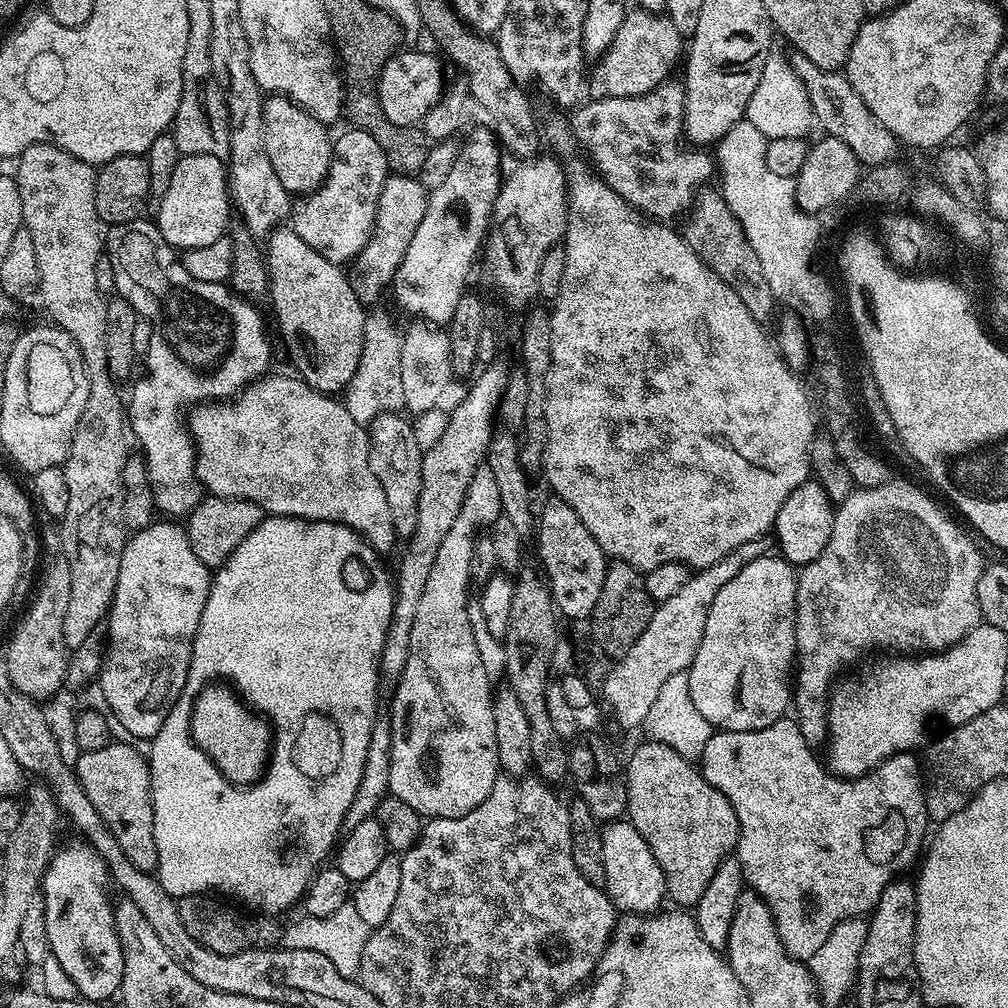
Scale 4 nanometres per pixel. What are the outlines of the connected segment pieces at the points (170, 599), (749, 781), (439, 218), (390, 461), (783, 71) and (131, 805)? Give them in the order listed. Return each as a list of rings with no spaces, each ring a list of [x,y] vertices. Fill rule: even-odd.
[[[153,522],[148,528],[144,528],[141,532],[129,535],[124,545],[124,553],[122,554],[122,562],[118,570],[118,586],[116,593],[112,599],[112,606],[106,617],[106,651],[104,654],[104,664],[100,667],[98,677],[98,685],[100,684],[100,692],[104,695],[104,704],[110,710],[114,710],[114,714],[118,714],[118,722],[122,722],[126,726],[126,730],[130,730],[130,734],[137,741],[151,741],[153,736],[158,734],[158,730],[162,730],[162,722],[166,718],[170,709],[172,709],[172,701],[177,700],[182,694],[182,690],[188,681],[188,671],[190,670],[190,658],[192,657],[192,647],[194,646],[194,638],[198,634],[198,624],[202,622],[202,610],[206,606],[206,598],[210,594],[210,586],[212,585],[213,573],[198,558],[198,554],[194,554],[194,550],[188,541],[188,533],[183,527],[175,528],[175,523],[164,522],[168,524],[160,524]]]
[[[781,718],[762,730],[746,730],[745,732],[726,732],[723,730],[713,731],[710,742],[702,750],[698,758],[698,767],[703,772],[706,782],[714,786],[734,806],[734,814],[738,814],[740,823],[740,842],[738,845],[738,859],[744,866],[744,879],[747,887],[758,893],[760,898],[768,903],[768,909],[778,930],[778,938],[782,946],[793,956],[795,960],[806,962],[814,954],[818,954],[822,942],[830,938],[834,926],[843,920],[854,920],[871,913],[880,901],[882,890],[890,881],[904,872],[912,863],[917,860],[922,852],[922,845],[925,843],[924,831],[930,827],[928,819],[928,807],[924,801],[924,789],[926,787],[925,777],[922,775],[922,764],[919,759],[915,760],[912,752],[899,752],[888,760],[884,760],[867,772],[864,776],[845,778],[828,771],[827,767],[815,756],[813,745],[806,742],[806,738],[798,735],[798,725],[795,719]]]
[[[491,127],[476,128],[469,134],[468,141],[463,141],[446,182],[438,189],[428,192],[425,217],[422,218],[418,230],[414,231],[410,248],[406,251],[395,280],[391,283],[390,292],[396,295],[397,306],[405,308],[412,316],[421,316],[419,319],[429,325],[447,325],[448,319],[454,314],[454,306],[458,306],[458,298],[466,295],[464,283],[472,272],[472,259],[475,258],[476,251],[479,248],[481,251],[485,243],[492,218],[492,203],[500,192],[502,171],[500,172],[499,147],[501,148],[501,145]]]
[[[399,411],[383,412],[370,423],[370,451],[372,469],[386,490],[386,502],[390,502],[390,514],[396,527],[397,537],[409,538],[415,533],[418,522],[419,496],[423,490],[422,450],[414,438],[414,430],[408,420],[404,421]]]
[[[776,54],[769,55],[764,63],[762,76],[758,80],[754,94],[751,95],[745,112],[745,119],[768,139],[800,138],[805,139],[815,125],[815,116],[809,104],[808,91],[797,75],[795,67]]]
[[[113,742],[102,750],[80,752],[74,771],[86,790],[94,810],[102,814],[106,826],[122,846],[126,858],[143,872],[159,869],[158,850],[154,842],[154,806],[152,805],[152,769],[149,761],[128,742]]]

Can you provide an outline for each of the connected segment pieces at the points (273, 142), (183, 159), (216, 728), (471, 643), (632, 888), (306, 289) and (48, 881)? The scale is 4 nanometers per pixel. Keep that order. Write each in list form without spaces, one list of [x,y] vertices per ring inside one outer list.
[[[272,94],[265,99],[266,154],[270,154],[270,162],[274,165],[274,174],[278,174],[278,182],[282,182],[289,194],[315,192],[328,176],[334,159],[334,140],[331,135],[328,137],[328,128],[325,121],[311,116],[287,96]]]
[[[193,151],[193,156],[181,155],[174,166],[173,177],[170,178],[170,188],[162,198],[161,212],[154,218],[154,223],[160,229],[160,238],[169,249],[187,250],[189,248],[210,246],[226,236],[224,227],[228,224],[228,208],[230,212],[230,189],[226,164],[221,157],[211,156],[209,152]]]
[[[205,687],[192,705],[192,742],[214,762],[230,783],[251,786],[270,764],[273,735],[269,721],[257,714],[231,687]]]
[[[481,466],[476,469],[474,478],[470,482],[470,486],[466,490],[466,498],[462,510],[458,514],[458,518],[454,522],[454,526],[450,526],[450,534],[446,534],[446,538],[442,538],[442,546],[438,546],[438,558],[434,558],[434,566],[431,567],[430,576],[426,579],[425,590],[422,592],[422,598],[419,599],[418,610],[414,617],[413,630],[410,633],[409,658],[406,660],[405,672],[401,675],[400,681],[394,687],[395,694],[392,700],[392,713],[390,719],[392,721],[393,742],[390,750],[390,778],[388,791],[393,797],[406,802],[408,806],[412,806],[414,810],[420,813],[424,818],[458,818],[470,814],[470,810],[474,810],[482,802],[486,802],[486,798],[494,790],[494,782],[501,775],[500,759],[498,758],[498,742],[496,741],[496,727],[494,726],[494,710],[492,702],[494,699],[494,684],[488,679],[486,669],[482,664],[481,655],[478,652],[478,645],[474,640],[474,632],[470,628],[470,618],[467,616],[467,604],[470,599],[468,593],[468,580],[473,579],[472,565],[475,558],[475,548],[478,545],[476,539],[476,531],[479,528],[487,529],[491,526],[498,516],[502,513],[502,499],[499,488],[502,480],[495,471],[487,466]]]
[[[621,818],[609,820],[601,827],[602,834],[602,866],[606,866],[606,878],[602,885],[605,892],[616,905],[617,909],[624,914],[655,914],[661,911],[663,900],[666,900],[666,885],[662,866],[658,866],[658,858],[650,850],[646,838],[638,834],[631,820]]]
[[[277,226],[267,239],[267,291],[272,291],[280,334],[300,379],[327,394],[340,394],[358,370],[362,358],[366,305],[360,300],[349,273],[318,254],[291,226]]]
[[[68,844],[48,862],[42,899],[51,959],[66,970],[85,1000],[106,1002],[119,993],[124,973],[124,951],[116,929],[113,897],[108,897],[110,873],[91,844]]]

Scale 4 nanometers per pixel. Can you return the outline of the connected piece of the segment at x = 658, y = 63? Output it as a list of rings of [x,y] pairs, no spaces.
[[[629,11],[618,26],[618,34],[614,34],[614,42],[610,42],[603,56],[595,61],[596,69],[593,72],[591,69],[587,91],[592,91],[591,95],[597,100],[646,94],[669,79],[675,68],[677,71],[685,48],[685,41],[667,14]]]

